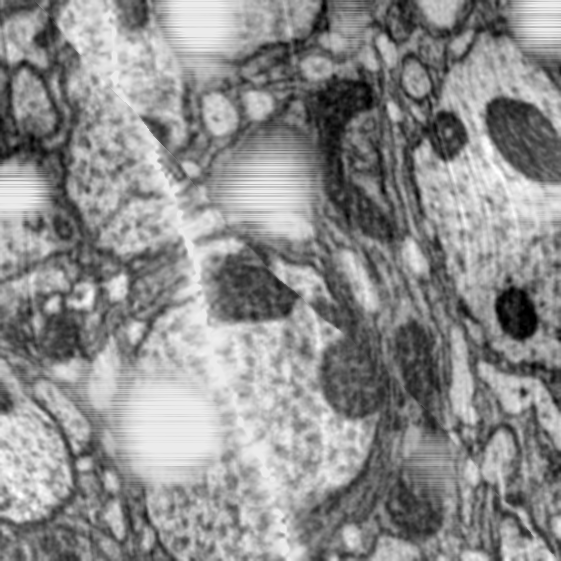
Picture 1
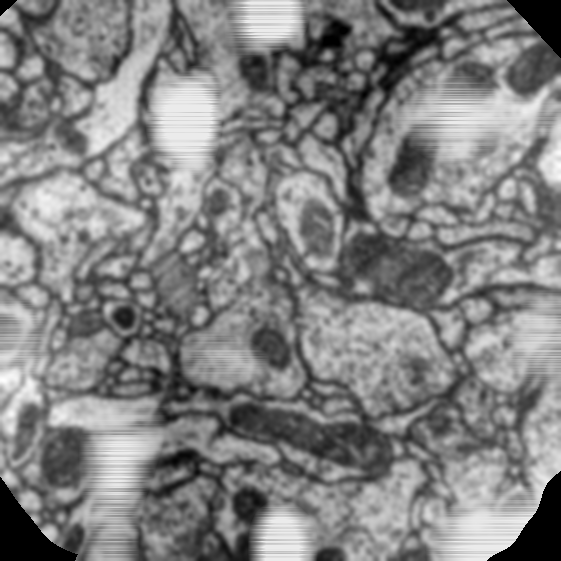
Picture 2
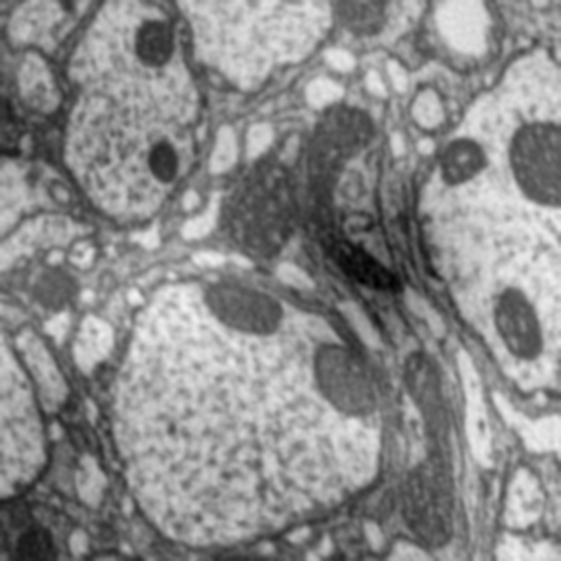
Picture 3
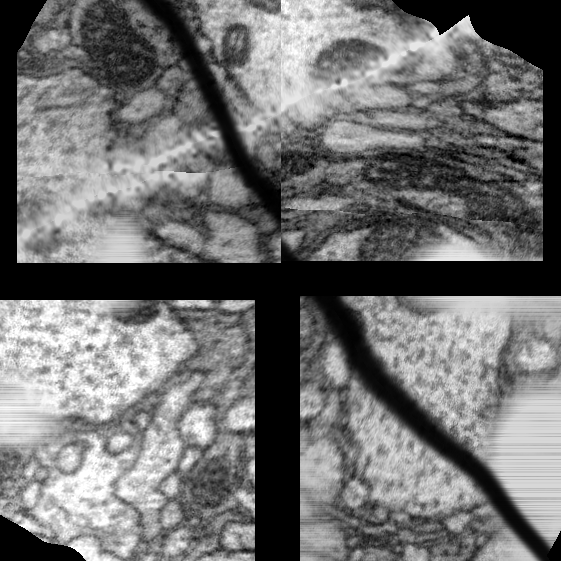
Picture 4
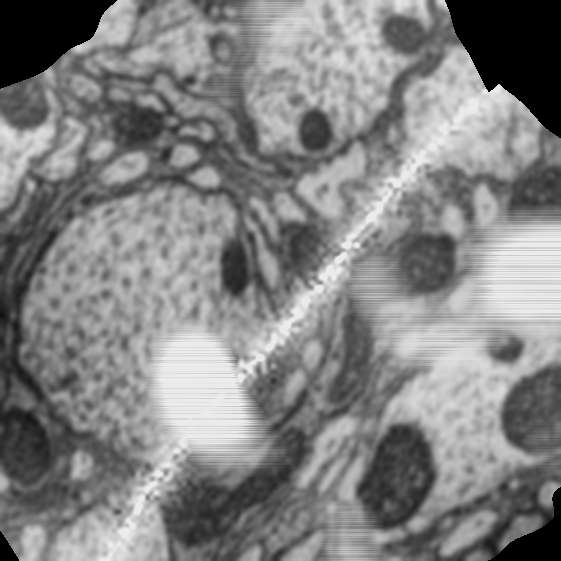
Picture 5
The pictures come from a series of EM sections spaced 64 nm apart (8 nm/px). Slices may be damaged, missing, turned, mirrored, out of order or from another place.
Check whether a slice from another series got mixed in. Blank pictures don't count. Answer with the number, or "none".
2

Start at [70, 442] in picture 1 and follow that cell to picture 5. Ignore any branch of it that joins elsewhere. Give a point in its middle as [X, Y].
[59, 165]

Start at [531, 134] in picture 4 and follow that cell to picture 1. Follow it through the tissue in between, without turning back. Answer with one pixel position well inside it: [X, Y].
[497, 464]

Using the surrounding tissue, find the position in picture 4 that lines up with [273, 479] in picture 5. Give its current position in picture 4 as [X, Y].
[432, 168]

